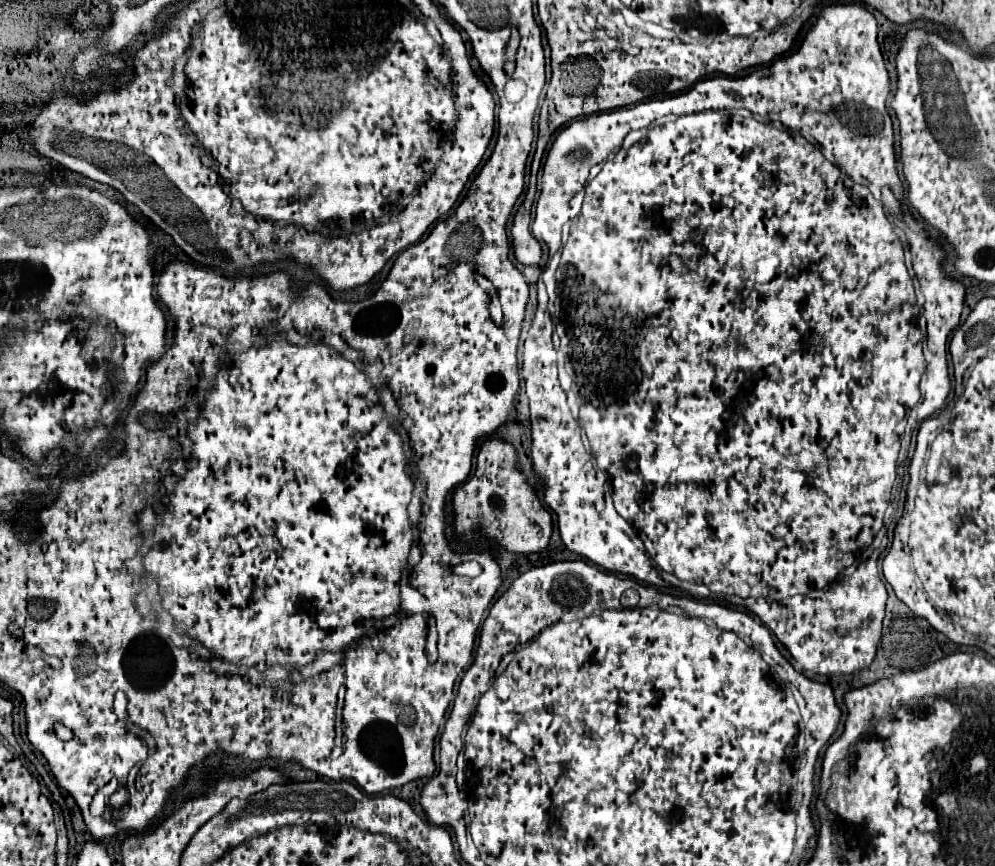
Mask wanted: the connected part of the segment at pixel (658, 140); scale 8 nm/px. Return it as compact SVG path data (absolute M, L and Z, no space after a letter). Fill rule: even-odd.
M860 4L828 6L816 18L816 24L806 32L804 40L800 42L800 48L792 52L788 58L774 60L770 68L764 66L744 78L729 76L704 78L692 86L690 92L682 92L678 96L667 97L664 100L640 102L632 108L596 114L566 124L554 138L552 148L548 150L548 158L542 168L542 190L536 202L536 220L532 224L532 234L546 242L550 256L554 256L562 244L562 226L564 222L570 220L568 216L564 218L560 214L568 206L572 196L586 186L590 166L600 164L610 154L618 152L624 136L630 130L650 128L654 122L646 138L642 138L628 150L620 150L614 158L606 160L602 172L586 186L582 210L572 220L570 236L562 250L562 262L556 270L558 306L552 312L556 322L553 322L546 310L548 304L546 288L538 288L538 310L532 320L528 338L524 342L524 364L522 364L526 394L530 398L534 472L542 478L544 502L558 514L558 530L568 550L584 556L608 572L632 576L652 586L666 584L656 568L656 564L660 564L662 570L672 572L680 580L704 584L710 592L734 594L740 598L758 598L752 604L752 612L762 620L764 626L768 626L776 634L776 638L786 646L790 656L804 670L816 674L852 674L862 668L868 668L876 656L888 598L876 562L887 546L887 538L882 540L881 546L866 562L858 564L852 576L844 576L842 580L836 578L844 568L854 564L854 560L872 544L874 536L882 528L884 512L892 494L892 484L896 480L902 434L904 441L909 441L921 422L931 417L945 404L946 396L950 392L946 342L950 332L960 322L966 296L964 284L952 280L946 272L942 272L944 250L936 240L930 238L928 230L924 230L924 234L920 234L916 240L908 240L916 270L915 279L918 278L914 280L913 277L914 286L912 286L912 278L904 264L904 246L882 208L884 195L904 195L905 188L896 170L894 128L890 112L886 110L890 78L876 36L878 36L876 20L864 6ZM736 96L742 96L742 100L738 102ZM728 108L746 108L750 110L750 116L734 118L728 114L706 114L706 112L726 112ZM671 114L676 116L674 120L658 122L656 126L656 120ZM840 148L842 149L840 156L838 152L836 156L836 150ZM916 297L922 309L924 306L924 316L928 324L926 350L932 352L932 360L928 362L928 366L924 364L922 354L922 332L918 328L920 312L916 306ZM555 324L556 334L560 336L560 348L562 352L566 352L568 366L576 374L576 380L571 376L558 376L556 350L552 341ZM924 368L926 376L922 378ZM828 584L830 586L826 588L826 592L822 590L818 597L799 595L810 594L812 590L823 589Z

